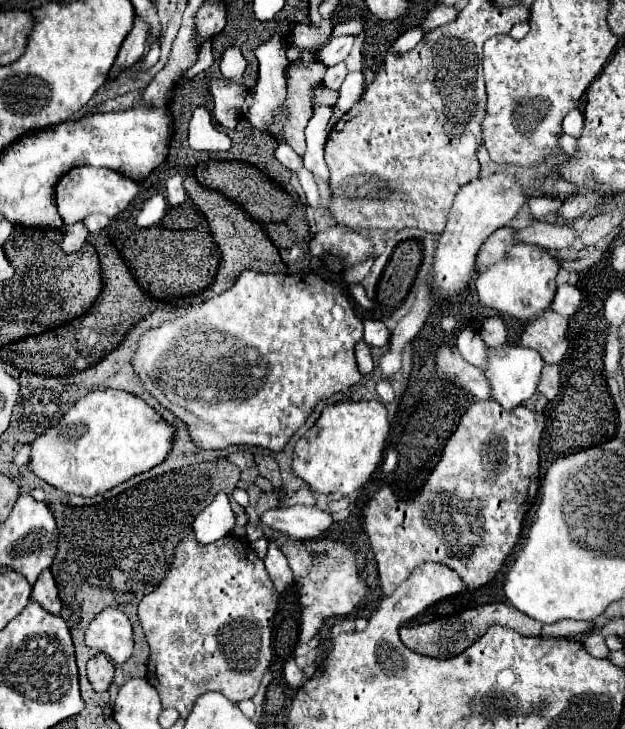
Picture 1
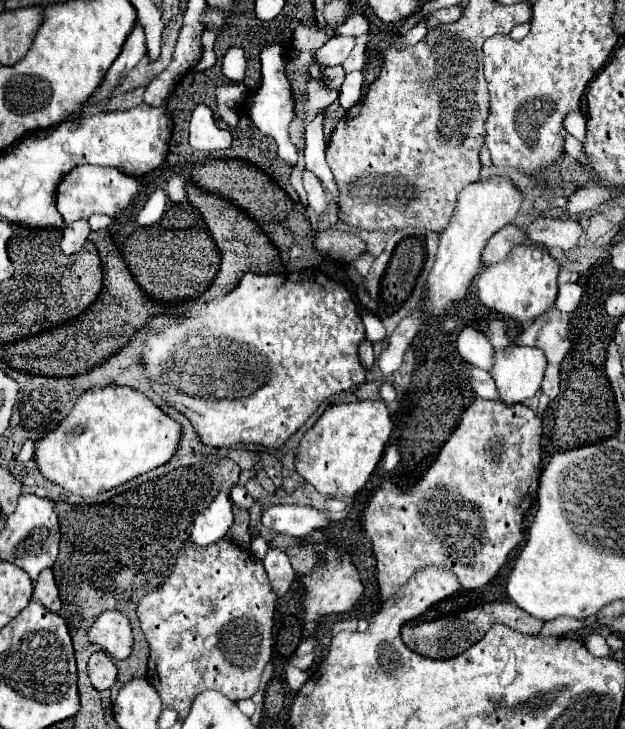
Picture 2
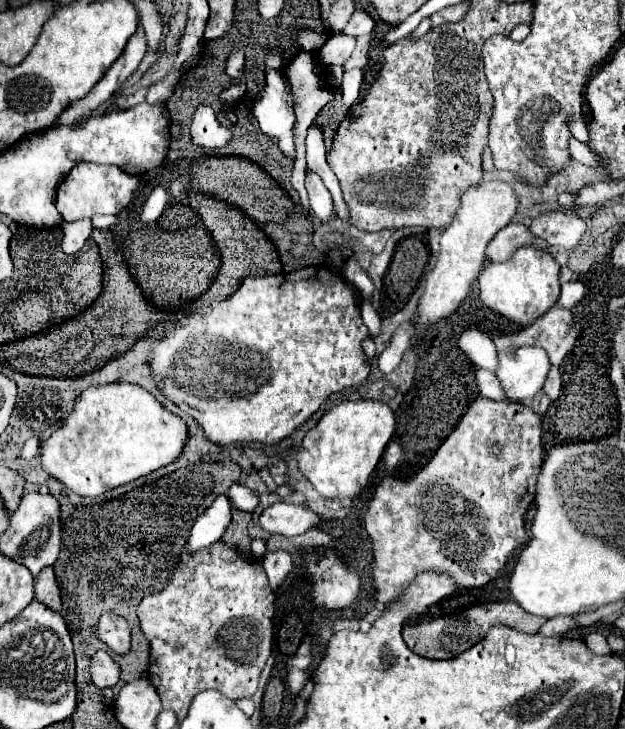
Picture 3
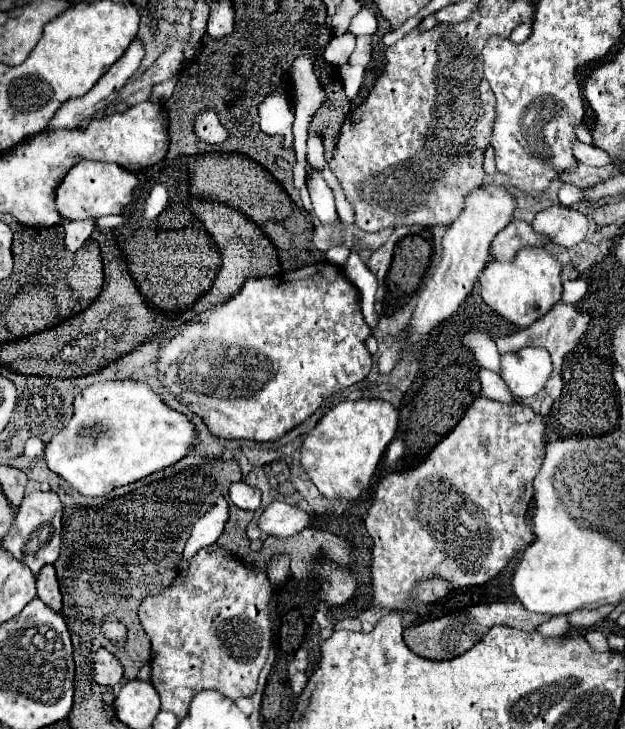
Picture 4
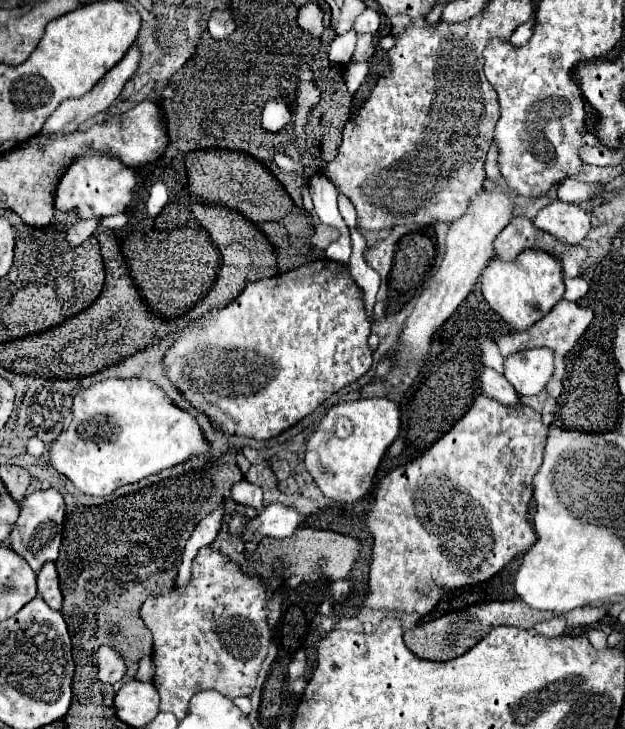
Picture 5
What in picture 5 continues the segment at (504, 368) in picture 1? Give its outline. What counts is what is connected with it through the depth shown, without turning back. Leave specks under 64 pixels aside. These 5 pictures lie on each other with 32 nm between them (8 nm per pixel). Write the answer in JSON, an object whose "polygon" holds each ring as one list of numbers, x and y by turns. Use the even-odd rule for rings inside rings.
{"polygon":[[532,348,504,358,504,376,514,384,520,396,540,394,554,372,554,352,548,348]]}

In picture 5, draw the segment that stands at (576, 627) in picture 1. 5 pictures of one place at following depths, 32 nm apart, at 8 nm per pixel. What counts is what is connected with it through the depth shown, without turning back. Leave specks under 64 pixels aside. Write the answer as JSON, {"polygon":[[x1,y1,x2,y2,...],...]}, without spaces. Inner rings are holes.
{"polygon":[[556,616,556,618,552,618,550,622,534,624,534,630,536,630,538,634,542,634,542,636,560,636,560,634,564,634,564,630,566,630,566,622,564,622,562,616]]}

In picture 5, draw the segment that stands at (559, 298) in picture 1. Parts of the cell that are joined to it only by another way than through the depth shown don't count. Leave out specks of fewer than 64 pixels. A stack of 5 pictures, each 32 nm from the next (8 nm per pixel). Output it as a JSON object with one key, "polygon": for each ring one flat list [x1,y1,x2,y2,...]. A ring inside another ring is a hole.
{"polygon":[[581,276,575,278,566,278,566,294,564,298,577,302,580,300,589,290,589,283]]}

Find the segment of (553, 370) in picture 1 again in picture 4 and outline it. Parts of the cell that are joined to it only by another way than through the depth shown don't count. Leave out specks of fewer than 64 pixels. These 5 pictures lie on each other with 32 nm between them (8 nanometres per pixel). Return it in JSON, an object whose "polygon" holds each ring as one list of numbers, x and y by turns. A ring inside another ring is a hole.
{"polygon":[[553,371,545,386,546,393,552,399,556,400,560,397,563,387,564,387,563,379,556,371]]}

